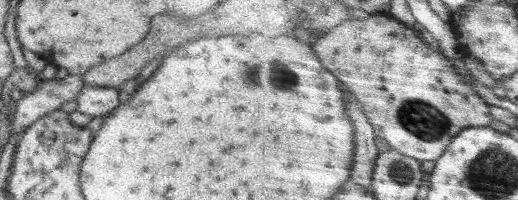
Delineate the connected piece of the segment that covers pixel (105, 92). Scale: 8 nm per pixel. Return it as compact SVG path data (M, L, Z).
M84 85L76 97L76 111L92 119L104 116L118 106L118 94L115 88Z

